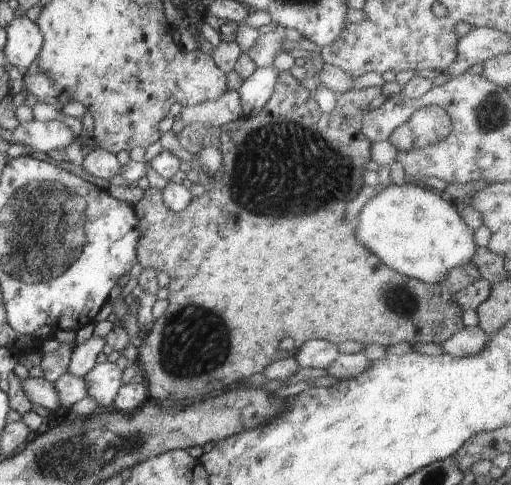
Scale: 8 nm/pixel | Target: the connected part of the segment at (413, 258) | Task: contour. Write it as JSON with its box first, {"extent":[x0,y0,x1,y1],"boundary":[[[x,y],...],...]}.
{"extent":[357,185,475,285],"boundary":[[[391,185],[371,198],[358,215],[357,232],[372,254],[389,269],[427,285],[442,284],[455,268],[473,261],[475,228],[467,225],[452,201],[414,185]]]}

